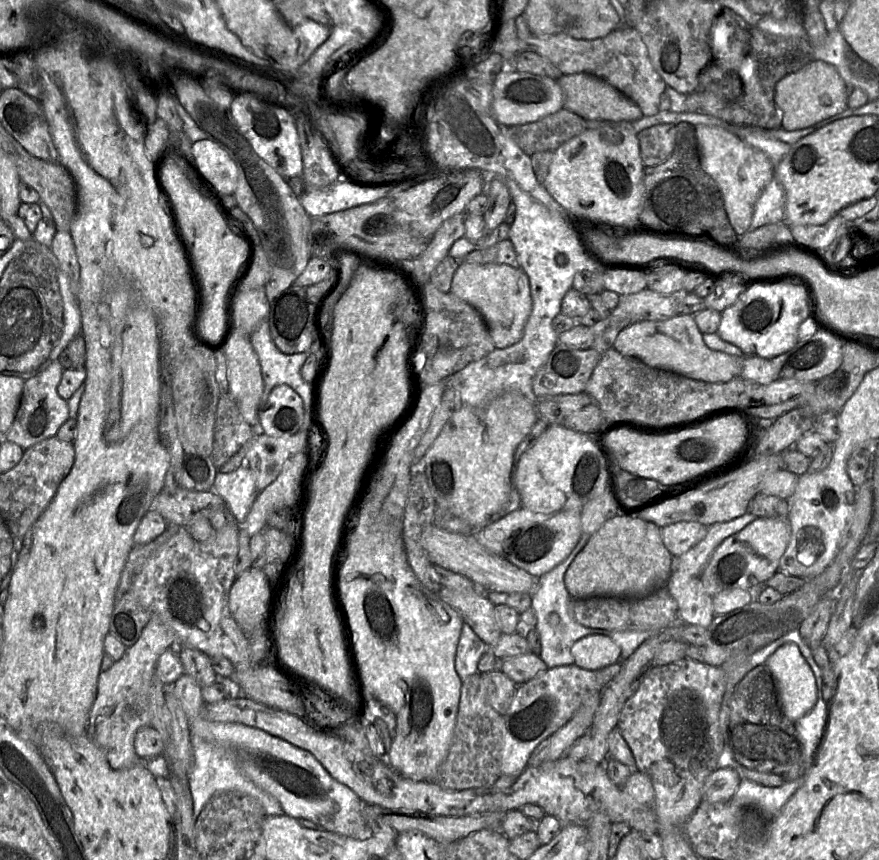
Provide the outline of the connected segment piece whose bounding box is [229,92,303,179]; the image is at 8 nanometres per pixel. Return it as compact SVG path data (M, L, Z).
M249 92L235 94L229 108L239 131L254 151L273 167L284 179L302 176L303 161L295 116L290 109L275 103L267 103Z

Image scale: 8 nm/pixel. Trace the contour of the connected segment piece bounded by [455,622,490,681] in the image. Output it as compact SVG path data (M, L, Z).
M464 622L455 656L455 670L462 681L478 672L478 662L487 650L487 644Z

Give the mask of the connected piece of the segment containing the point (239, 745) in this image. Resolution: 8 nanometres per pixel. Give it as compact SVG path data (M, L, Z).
M183 673L172 685L167 686L172 686L172 691L181 703L189 722L191 735L215 743L229 752L240 770L254 784L279 801L285 814L296 819L304 818L310 820L324 830L343 836L360 840L372 836L373 830L365 818L364 802L351 788L336 780L311 752L255 727L234 722L209 721L205 717L204 706L206 702L201 694L202 687L188 674Z

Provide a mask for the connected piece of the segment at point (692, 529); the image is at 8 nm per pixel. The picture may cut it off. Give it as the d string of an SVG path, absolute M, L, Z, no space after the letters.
M677 522L660 530L665 548L673 557L678 557L705 538L708 526L698 522Z

